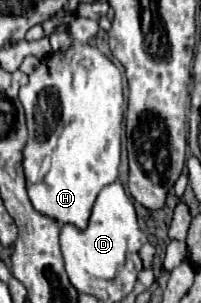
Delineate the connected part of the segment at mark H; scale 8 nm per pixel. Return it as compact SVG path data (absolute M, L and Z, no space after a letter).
M92 45L56 51L38 63L30 83L20 89L20 101L30 133L24 149L30 201L36 211L84 229L96 195L118 177L124 117L120 69Z

